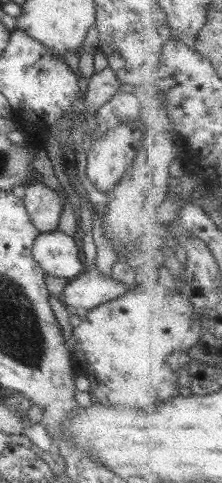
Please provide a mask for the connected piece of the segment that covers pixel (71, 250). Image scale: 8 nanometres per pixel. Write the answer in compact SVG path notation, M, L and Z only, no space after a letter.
M58 230L40 233L34 241L32 256L47 274L74 279L84 272L74 237Z

